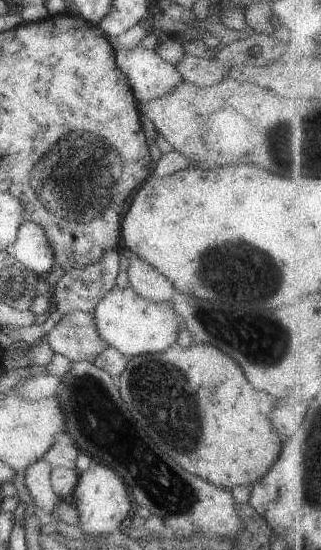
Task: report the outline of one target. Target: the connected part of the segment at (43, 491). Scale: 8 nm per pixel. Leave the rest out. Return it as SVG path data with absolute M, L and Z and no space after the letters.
M38 457L24 471L24 487L31 495L31 499L34 499L36 507L42 509L44 513L54 511L58 501L62 500L54 495L54 491L50 487L51 469L50 465L42 457Z

